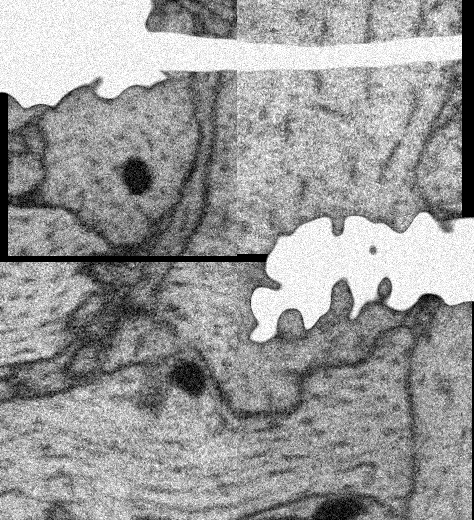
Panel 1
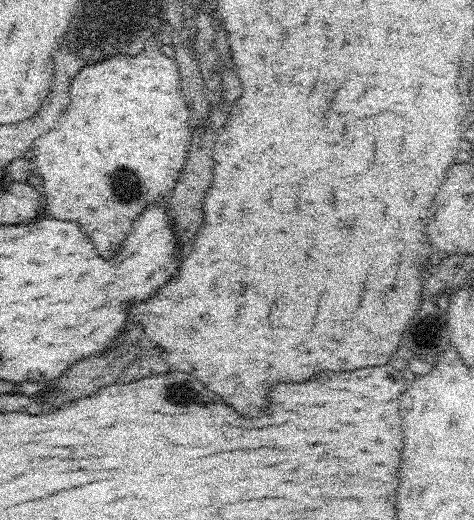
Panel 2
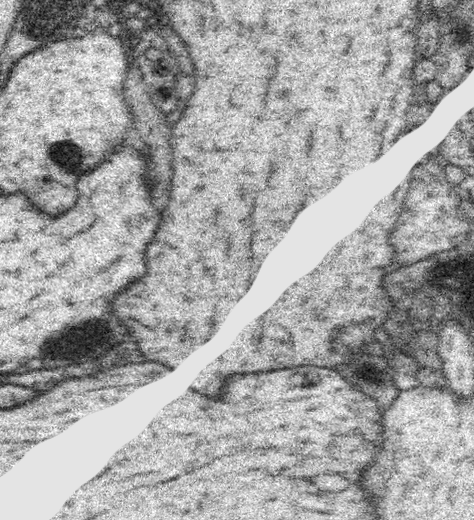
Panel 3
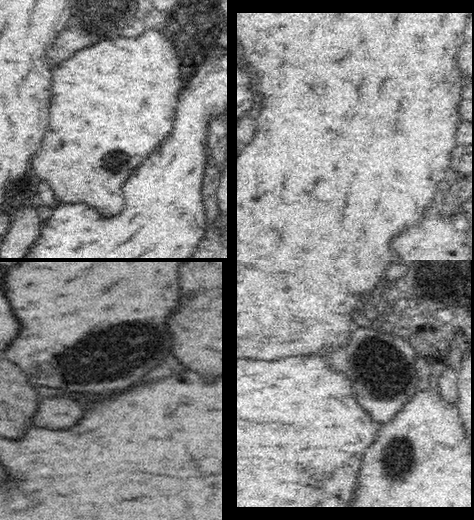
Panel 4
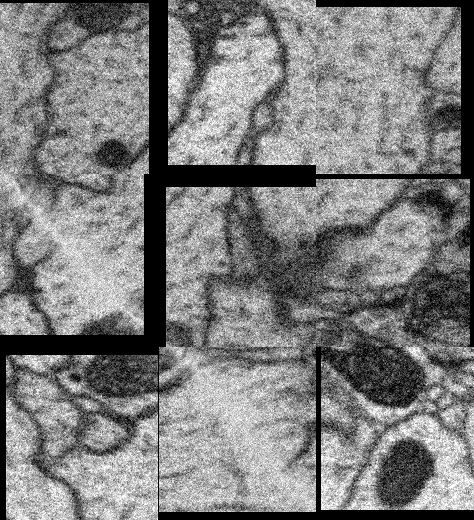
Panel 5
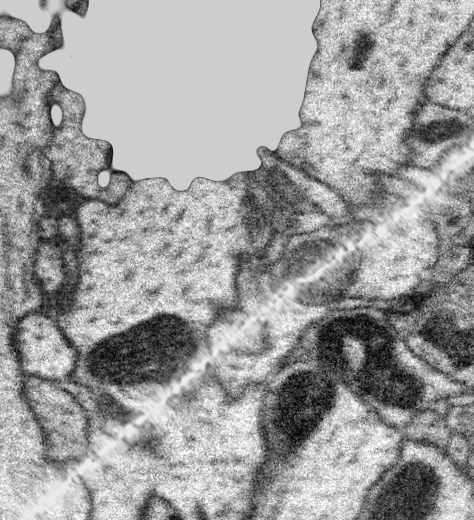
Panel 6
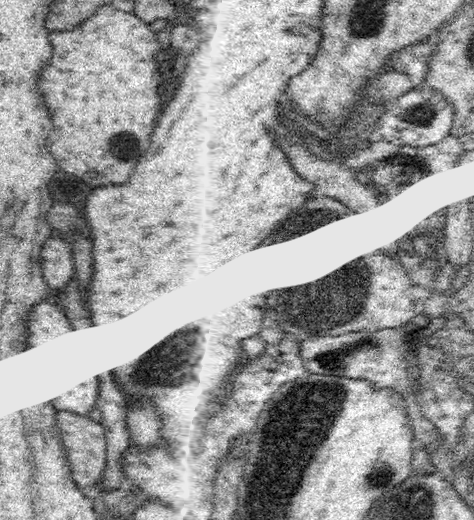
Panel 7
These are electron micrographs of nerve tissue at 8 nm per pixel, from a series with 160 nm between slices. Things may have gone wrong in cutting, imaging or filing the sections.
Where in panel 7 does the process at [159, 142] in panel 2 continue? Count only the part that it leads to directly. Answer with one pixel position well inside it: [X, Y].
[103, 87]

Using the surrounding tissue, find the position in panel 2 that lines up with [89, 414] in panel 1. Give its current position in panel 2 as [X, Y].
[76, 434]

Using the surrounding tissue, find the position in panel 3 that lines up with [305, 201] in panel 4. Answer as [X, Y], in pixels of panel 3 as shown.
[254, 164]

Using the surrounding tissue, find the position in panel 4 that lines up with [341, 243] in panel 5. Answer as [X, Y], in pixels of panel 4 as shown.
[347, 256]

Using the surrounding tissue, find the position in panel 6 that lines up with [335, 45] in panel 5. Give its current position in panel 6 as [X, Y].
[347, 48]

